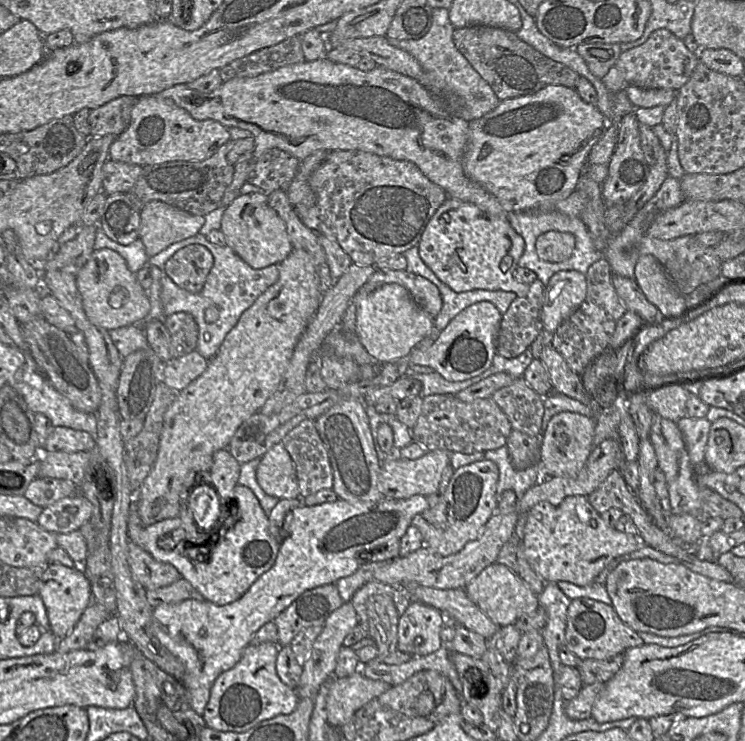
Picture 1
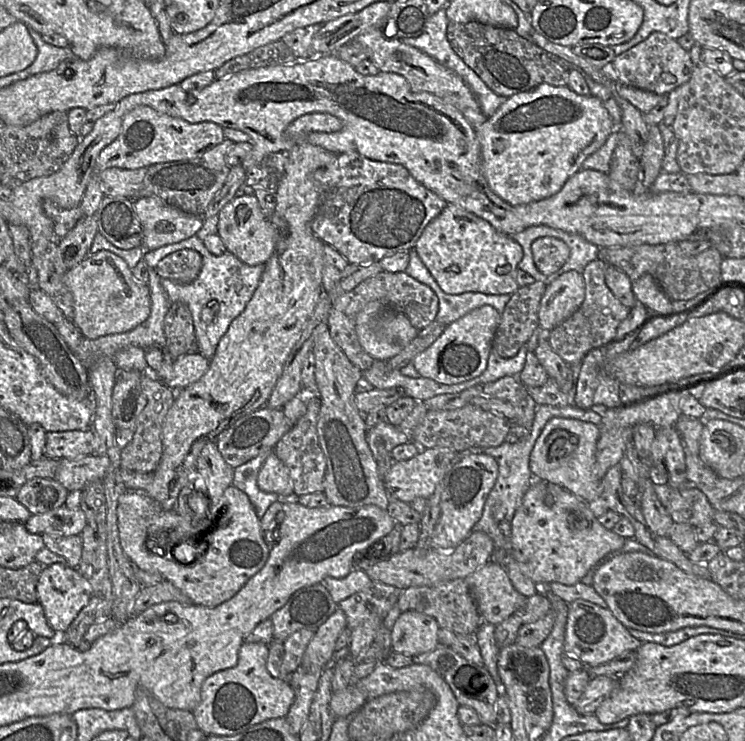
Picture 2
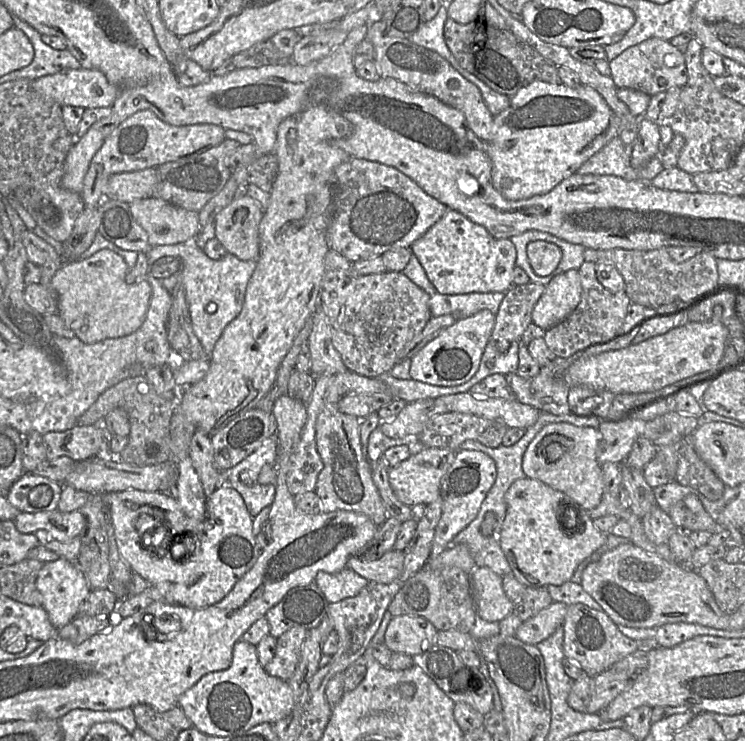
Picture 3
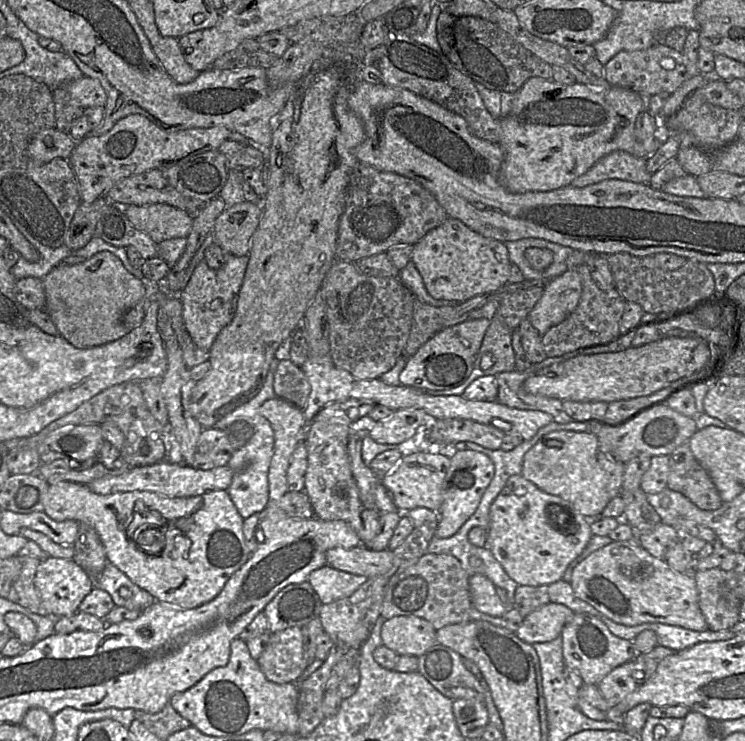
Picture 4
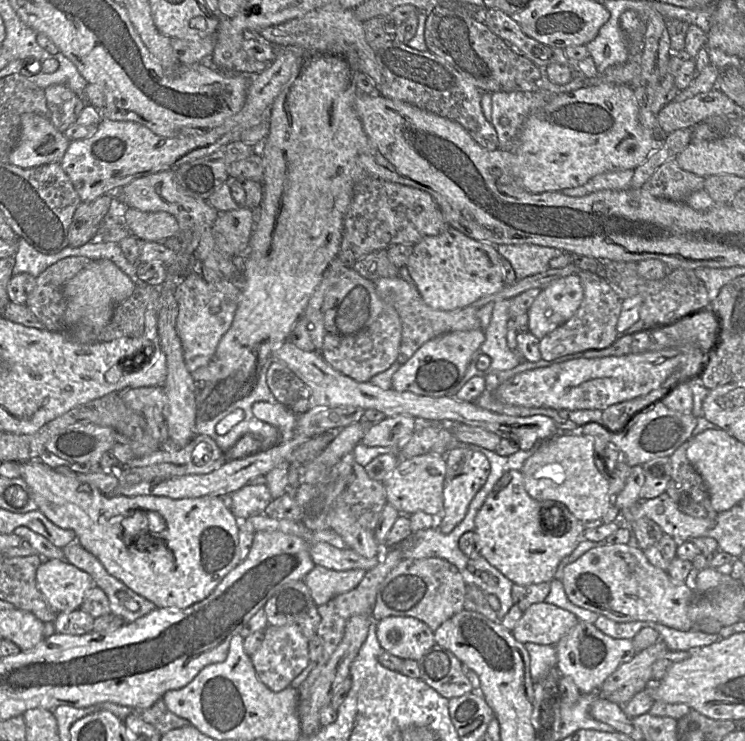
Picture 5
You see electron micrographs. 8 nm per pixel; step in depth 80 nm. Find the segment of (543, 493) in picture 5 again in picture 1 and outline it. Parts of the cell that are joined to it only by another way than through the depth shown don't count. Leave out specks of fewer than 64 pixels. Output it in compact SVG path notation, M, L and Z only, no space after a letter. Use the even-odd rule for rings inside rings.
M564 411L553 416L540 445L541 481L553 477L576 478L584 468L593 447L596 421L579 413Z

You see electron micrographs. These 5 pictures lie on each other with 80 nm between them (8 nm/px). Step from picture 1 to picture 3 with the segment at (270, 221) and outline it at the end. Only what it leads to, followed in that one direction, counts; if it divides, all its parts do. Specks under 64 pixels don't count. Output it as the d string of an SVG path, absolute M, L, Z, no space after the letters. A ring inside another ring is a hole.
M250 196L234 198L215 219L215 237L226 251L243 261L259 256L259 226L264 210Z

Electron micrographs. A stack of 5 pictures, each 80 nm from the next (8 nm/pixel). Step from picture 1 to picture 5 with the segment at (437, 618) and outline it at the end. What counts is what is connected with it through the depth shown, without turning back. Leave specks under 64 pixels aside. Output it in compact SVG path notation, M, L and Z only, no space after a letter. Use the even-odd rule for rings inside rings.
M389 616L377 623L377 638L388 653L418 661L435 642L434 632L415 617Z

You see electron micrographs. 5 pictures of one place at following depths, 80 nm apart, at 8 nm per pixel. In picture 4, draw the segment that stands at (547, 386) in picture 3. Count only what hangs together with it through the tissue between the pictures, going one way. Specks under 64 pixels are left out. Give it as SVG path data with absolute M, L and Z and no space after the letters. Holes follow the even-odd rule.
M576 349L557 357L547 357L541 362L532 363L523 372L513 370L496 374L498 383L496 400L511 408L539 410L548 413L553 417L553 421L557 423L566 424L574 421L563 410L562 400L544 395L531 394L524 389L523 384L526 379L535 375L539 370L579 355L584 355L583 349Z

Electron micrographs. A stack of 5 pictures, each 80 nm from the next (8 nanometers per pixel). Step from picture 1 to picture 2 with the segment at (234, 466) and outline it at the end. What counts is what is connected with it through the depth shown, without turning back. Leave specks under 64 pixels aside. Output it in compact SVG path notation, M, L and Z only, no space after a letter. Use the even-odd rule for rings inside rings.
M209 441L201 450L196 470L203 494L209 498L212 518L215 518L218 508L222 507L223 493L232 483L234 468L225 462L215 441Z

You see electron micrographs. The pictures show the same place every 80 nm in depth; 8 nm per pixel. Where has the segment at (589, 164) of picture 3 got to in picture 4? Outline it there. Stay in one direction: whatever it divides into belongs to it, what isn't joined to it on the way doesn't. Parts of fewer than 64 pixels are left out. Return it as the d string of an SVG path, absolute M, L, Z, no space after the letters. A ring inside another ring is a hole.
M622 150L613 151L598 160L570 185L581 188L609 179L648 184L652 174L646 168L646 159L635 157Z

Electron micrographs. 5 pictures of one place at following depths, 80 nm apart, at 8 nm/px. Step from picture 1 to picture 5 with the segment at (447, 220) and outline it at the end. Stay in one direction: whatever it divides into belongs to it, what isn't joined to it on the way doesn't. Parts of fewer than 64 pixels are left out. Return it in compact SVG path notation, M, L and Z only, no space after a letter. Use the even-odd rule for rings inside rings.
M451 225L442 233L427 236L415 244L406 268L424 302L436 310L467 307L506 285L497 246L470 238Z

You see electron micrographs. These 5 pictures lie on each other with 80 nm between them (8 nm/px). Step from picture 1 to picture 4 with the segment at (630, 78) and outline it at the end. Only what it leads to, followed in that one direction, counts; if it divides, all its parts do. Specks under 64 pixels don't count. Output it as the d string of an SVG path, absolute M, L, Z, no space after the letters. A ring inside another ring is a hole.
M655 43L649 48L636 51L621 51L605 65L604 69L604 80L609 85L632 89L646 98L661 92L672 94L689 78L682 52L664 43ZM665 57L671 57L676 61L675 68L672 70L662 68L661 60Z

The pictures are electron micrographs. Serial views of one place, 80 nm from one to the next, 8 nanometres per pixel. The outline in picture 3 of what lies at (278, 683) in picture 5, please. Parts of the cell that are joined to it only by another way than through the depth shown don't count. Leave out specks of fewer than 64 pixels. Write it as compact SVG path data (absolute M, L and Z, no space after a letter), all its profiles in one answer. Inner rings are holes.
M292 627L276 638L276 650L273 659L264 667L270 676L288 681L294 674L307 630Z

